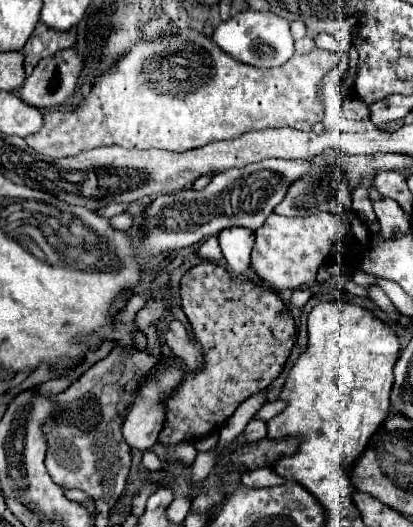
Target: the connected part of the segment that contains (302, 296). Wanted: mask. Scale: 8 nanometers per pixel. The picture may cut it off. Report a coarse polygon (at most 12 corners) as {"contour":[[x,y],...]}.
{"contour":[[310,289],[295,290],[290,309],[302,308],[312,296]]}

